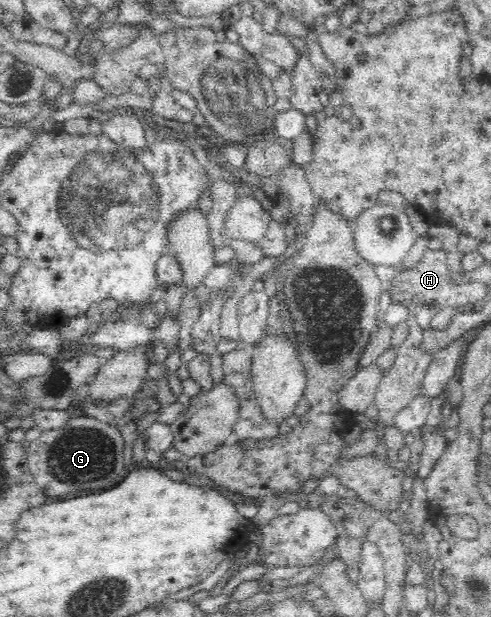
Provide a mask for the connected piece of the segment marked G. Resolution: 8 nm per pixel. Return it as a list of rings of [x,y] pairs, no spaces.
[[[78,414],[69,416],[58,428],[43,431],[25,451],[26,466],[46,497],[59,497],[85,489],[111,489],[111,485],[119,483],[121,475],[128,469],[124,463],[125,437],[121,430],[104,421]]]

